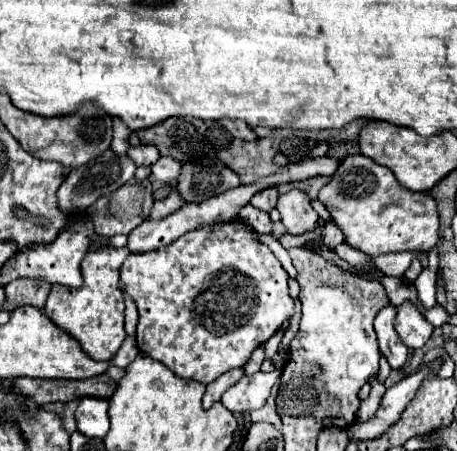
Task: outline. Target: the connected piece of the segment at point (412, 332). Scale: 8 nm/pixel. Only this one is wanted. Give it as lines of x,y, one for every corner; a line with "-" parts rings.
406,301
398,307
394,327
396,327
396,333
400,335
400,339
404,341
404,345
410,349
424,347
424,343
432,337
432,331
434,331
434,327
422,317
418,307
412,305
410,301

